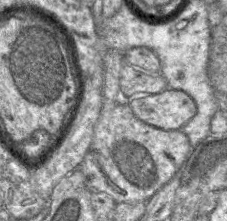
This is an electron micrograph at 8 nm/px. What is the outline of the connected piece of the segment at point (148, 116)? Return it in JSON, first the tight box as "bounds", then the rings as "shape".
{"bounds":[128,87,197,130],"shape":[[[168,87],[156,94],[139,94],[129,99],[128,104],[137,118],[164,130],[180,130],[197,114],[191,96]]]}

